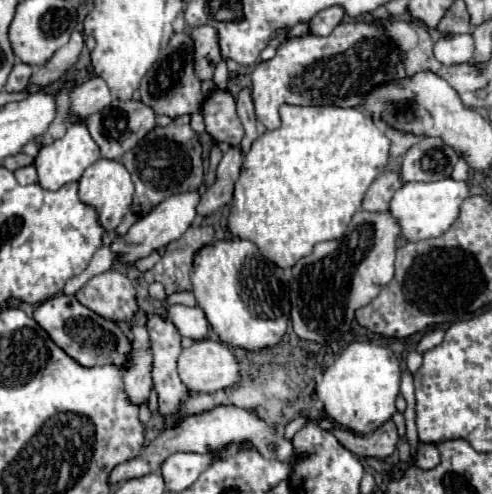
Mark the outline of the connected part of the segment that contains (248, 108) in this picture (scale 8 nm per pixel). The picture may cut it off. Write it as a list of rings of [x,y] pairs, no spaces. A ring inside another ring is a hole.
[[[247,88],[241,90],[241,94],[237,96],[237,114],[239,114],[239,120],[241,120],[243,128],[245,128],[245,136],[243,136],[241,144],[239,144],[239,150],[241,150],[241,154],[247,154],[251,144],[253,144],[253,140],[257,138],[257,128],[255,128],[257,120],[255,120],[251,92]]]

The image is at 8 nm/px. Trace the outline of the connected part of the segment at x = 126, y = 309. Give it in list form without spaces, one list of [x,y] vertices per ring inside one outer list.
[[[107,270],[99,276],[93,276],[77,294],[75,298],[97,312],[99,316],[119,322],[119,320],[133,320],[137,312],[135,302],[135,288],[129,278],[119,270]]]

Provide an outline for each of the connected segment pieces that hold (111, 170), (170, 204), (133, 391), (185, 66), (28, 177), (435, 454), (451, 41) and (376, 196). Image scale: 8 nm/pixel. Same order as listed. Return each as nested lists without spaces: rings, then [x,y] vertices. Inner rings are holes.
[[[101,158],[93,166],[89,166],[85,170],[85,174],[81,176],[81,180],[79,180],[79,198],[83,200],[83,204],[87,204],[87,206],[91,206],[99,212],[99,224],[103,224],[105,232],[113,232],[113,230],[117,230],[123,216],[131,208],[131,198],[133,198],[131,174],[127,172],[127,168],[119,160]]]
[[[185,192],[185,194],[175,194],[167,200],[163,200],[157,208],[153,208],[147,216],[139,218],[127,234],[117,234],[115,240],[111,242],[111,252],[121,260],[123,264],[135,264],[137,260],[145,258],[151,254],[151,250],[159,250],[161,246],[167,246],[173,240],[179,240],[183,232],[191,226],[195,218],[195,208],[199,204],[199,194],[197,192]]]
[[[131,326],[131,336],[133,344],[137,350],[131,354],[133,366],[125,370],[123,374],[123,384],[127,392],[127,400],[131,404],[141,406],[149,400],[151,392],[151,350],[149,350],[149,336],[145,326]]]
[[[191,30],[171,36],[167,48],[161,52],[155,66],[147,72],[147,76],[141,82],[141,102],[147,104],[157,116],[165,114],[169,118],[193,114],[199,110],[199,106],[203,102],[203,92],[201,92],[201,82],[193,72]]]
[[[33,164],[19,168],[19,170],[15,170],[15,178],[19,184],[35,184],[37,182],[37,170]]]
[[[417,444],[417,456],[415,456],[415,464],[421,466],[423,470],[435,468],[439,464],[439,450],[435,448],[435,444]]]
[[[447,34],[447,36],[441,36],[435,42],[433,52],[435,52],[435,58],[445,66],[469,62],[471,54],[473,54],[473,36],[471,34]]]
[[[383,172],[365,192],[361,208],[367,212],[385,212],[391,196],[395,194],[395,190],[401,188],[401,184],[403,182],[399,180],[397,172]]]

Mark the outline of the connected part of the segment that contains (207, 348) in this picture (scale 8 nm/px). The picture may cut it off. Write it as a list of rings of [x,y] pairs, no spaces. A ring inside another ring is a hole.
[[[199,340],[179,356],[179,376],[191,392],[215,392],[239,382],[233,350],[215,340]]]

